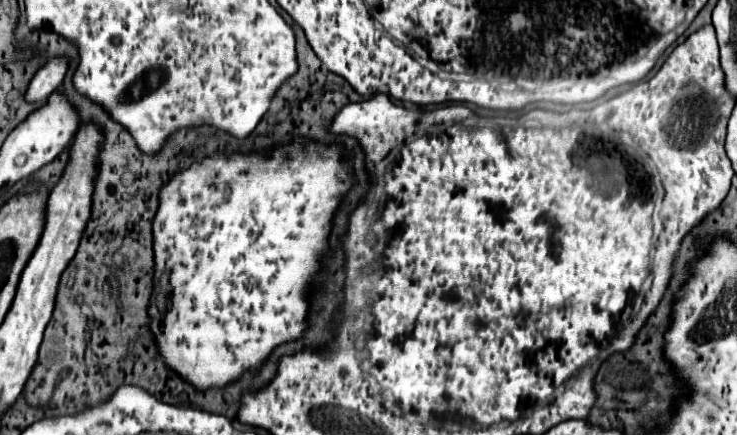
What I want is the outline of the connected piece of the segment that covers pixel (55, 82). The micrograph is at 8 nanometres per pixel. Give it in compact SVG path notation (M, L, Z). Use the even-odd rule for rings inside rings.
M51 59L47 61L31 79L27 93L25 93L25 101L29 103L43 103L45 99L49 99L51 93L55 93L65 77L67 71L67 59Z

